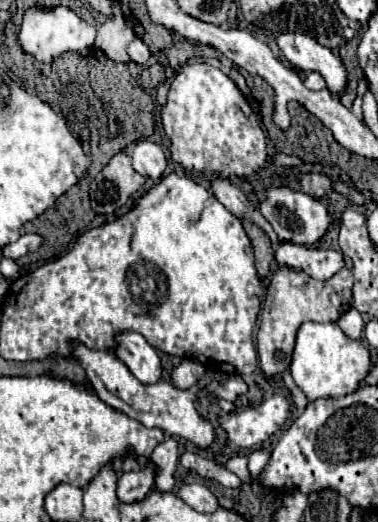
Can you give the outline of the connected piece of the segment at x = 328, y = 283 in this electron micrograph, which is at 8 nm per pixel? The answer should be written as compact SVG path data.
M287 266L273 270L257 330L257 356L263 374L277 376L289 370L299 326L303 322L337 322L339 316L351 308L351 288L353 274L349 270L339 270L329 280L315 280L309 274Z

